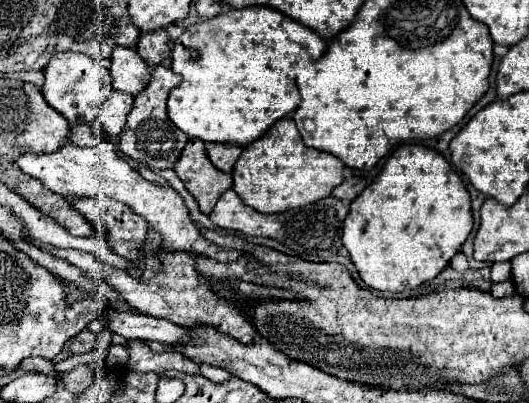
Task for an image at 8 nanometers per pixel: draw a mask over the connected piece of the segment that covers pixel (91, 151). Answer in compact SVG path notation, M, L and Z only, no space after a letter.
M107 140L99 142L93 148L85 148L85 146L77 146L73 142L67 142L65 146L61 146L59 150L51 152L51 154L27 152L27 154L19 156L17 166L31 178L37 178L45 188L49 188L55 194L61 194L61 196L75 194L75 196L93 196L93 198L107 196L107 198L127 204L135 214L145 218L153 230L159 232L161 246L165 250L171 250L171 252L185 250L185 252L205 254L205 256L211 256L221 262L231 262L239 256L239 254L235 254L235 250L209 244L203 238L203 234L197 230L195 222L191 220L183 198L173 188L155 186L155 184L147 182L143 176L139 176L139 172L133 170L125 158L119 156L115 144L111 144Z

